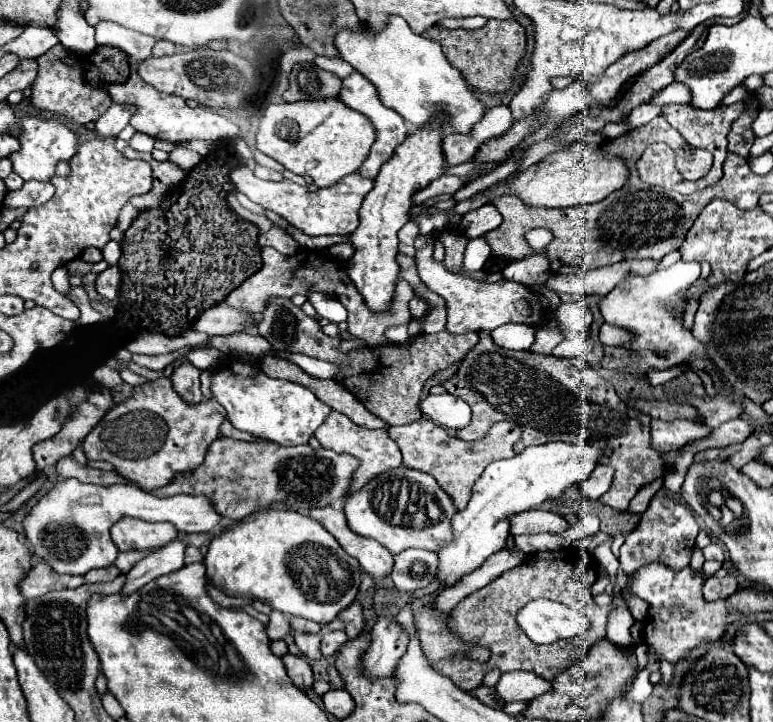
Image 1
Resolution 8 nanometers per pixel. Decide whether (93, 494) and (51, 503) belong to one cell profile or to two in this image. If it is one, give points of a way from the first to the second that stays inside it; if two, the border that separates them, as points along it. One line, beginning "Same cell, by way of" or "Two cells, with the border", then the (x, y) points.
Same cell, by way of (72, 493)

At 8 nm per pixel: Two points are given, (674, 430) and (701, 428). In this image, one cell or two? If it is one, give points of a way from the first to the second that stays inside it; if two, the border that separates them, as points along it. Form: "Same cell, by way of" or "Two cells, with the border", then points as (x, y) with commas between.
Same cell, by way of (687, 432)

